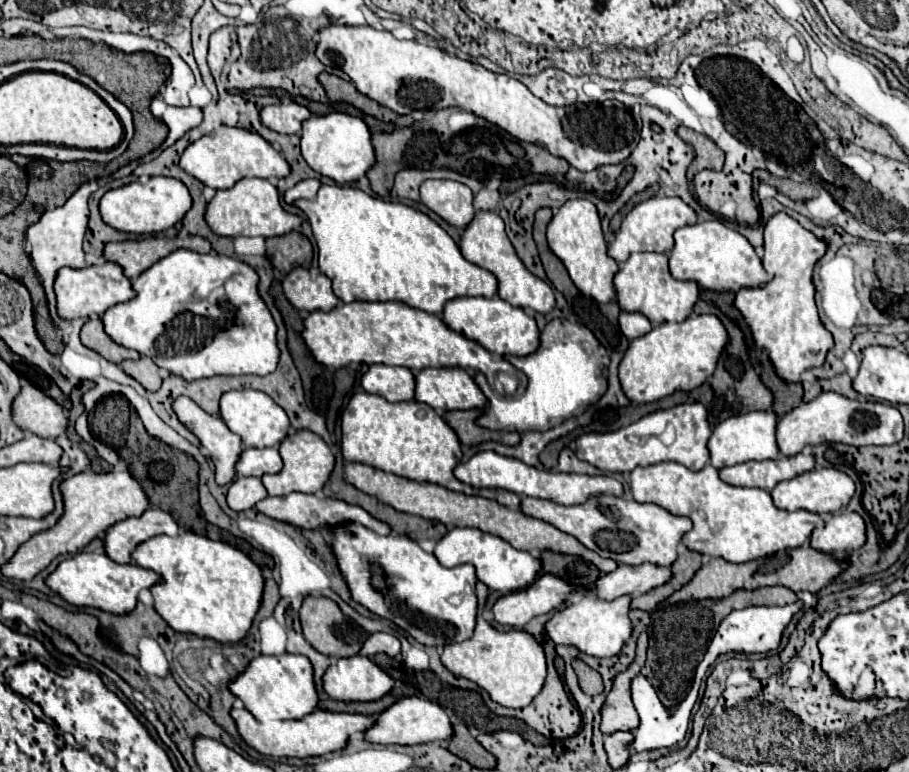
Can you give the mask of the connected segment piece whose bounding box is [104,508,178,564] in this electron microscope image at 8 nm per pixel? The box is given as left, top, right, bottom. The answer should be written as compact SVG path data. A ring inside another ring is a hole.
M150 508L138 518L126 518L114 524L106 532L106 554L118 564L130 564L134 548L158 534L178 536L178 524L168 512Z

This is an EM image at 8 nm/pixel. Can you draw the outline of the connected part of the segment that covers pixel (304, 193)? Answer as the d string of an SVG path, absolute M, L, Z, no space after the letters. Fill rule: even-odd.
M302 180L284 194L284 200L288 204L292 204L292 202L296 202L300 198L314 198L318 188L320 188L320 180Z

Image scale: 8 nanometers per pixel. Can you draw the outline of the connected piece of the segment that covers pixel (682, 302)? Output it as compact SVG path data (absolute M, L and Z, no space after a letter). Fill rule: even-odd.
M636 252L632 254L622 270L614 276L614 286L618 292L618 304L624 312L642 312L652 324L658 322L682 322L690 316L700 292L698 284L688 280L672 278L668 270L668 256L656 252Z

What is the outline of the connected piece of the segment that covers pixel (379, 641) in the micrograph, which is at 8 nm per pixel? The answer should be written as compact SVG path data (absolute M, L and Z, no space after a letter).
M376 632L376 634L372 634L372 636L364 642L360 654L362 654L362 656L374 656L374 654L378 654L378 652L384 652L384 654L388 654L388 656L398 656L398 654L400 654L400 640L398 640L396 636L392 636L392 634L386 634L386 632Z

